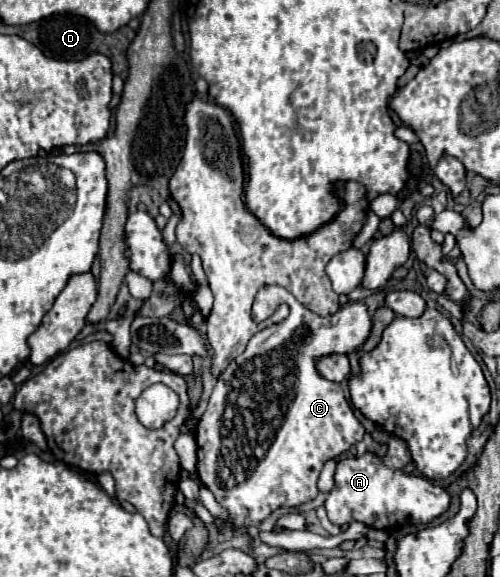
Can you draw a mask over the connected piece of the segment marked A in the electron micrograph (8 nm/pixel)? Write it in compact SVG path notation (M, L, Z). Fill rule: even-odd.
M390 436L388 451L384 457L366 451L360 457L348 457L338 461L334 475L334 489L326 497L328 519L334 525L350 521L362 521L374 529L396 529L408 523L426 523L442 515L448 509L450 495L434 485L430 479L414 473L406 473L402 467L412 463L408 443L400 437Z

